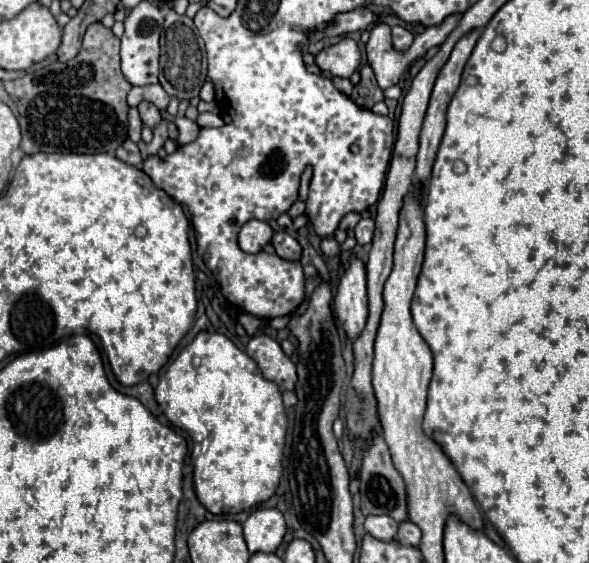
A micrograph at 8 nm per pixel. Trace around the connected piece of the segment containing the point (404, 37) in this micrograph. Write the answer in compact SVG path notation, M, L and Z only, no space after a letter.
M393 26L393 46L399 52L405 52L413 44L415 34L403 26Z

